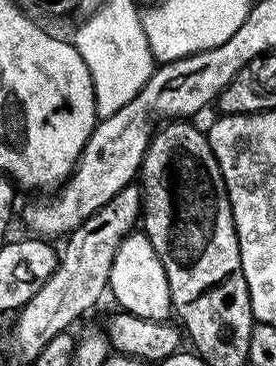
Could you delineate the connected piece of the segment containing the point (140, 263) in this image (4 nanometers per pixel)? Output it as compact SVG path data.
M132 233L120 244L112 260L108 294L122 305L119 307L127 314L135 314L153 322L164 322L171 317L168 276L164 272L164 264L160 264L160 256L156 256L156 248L152 248L145 233Z

